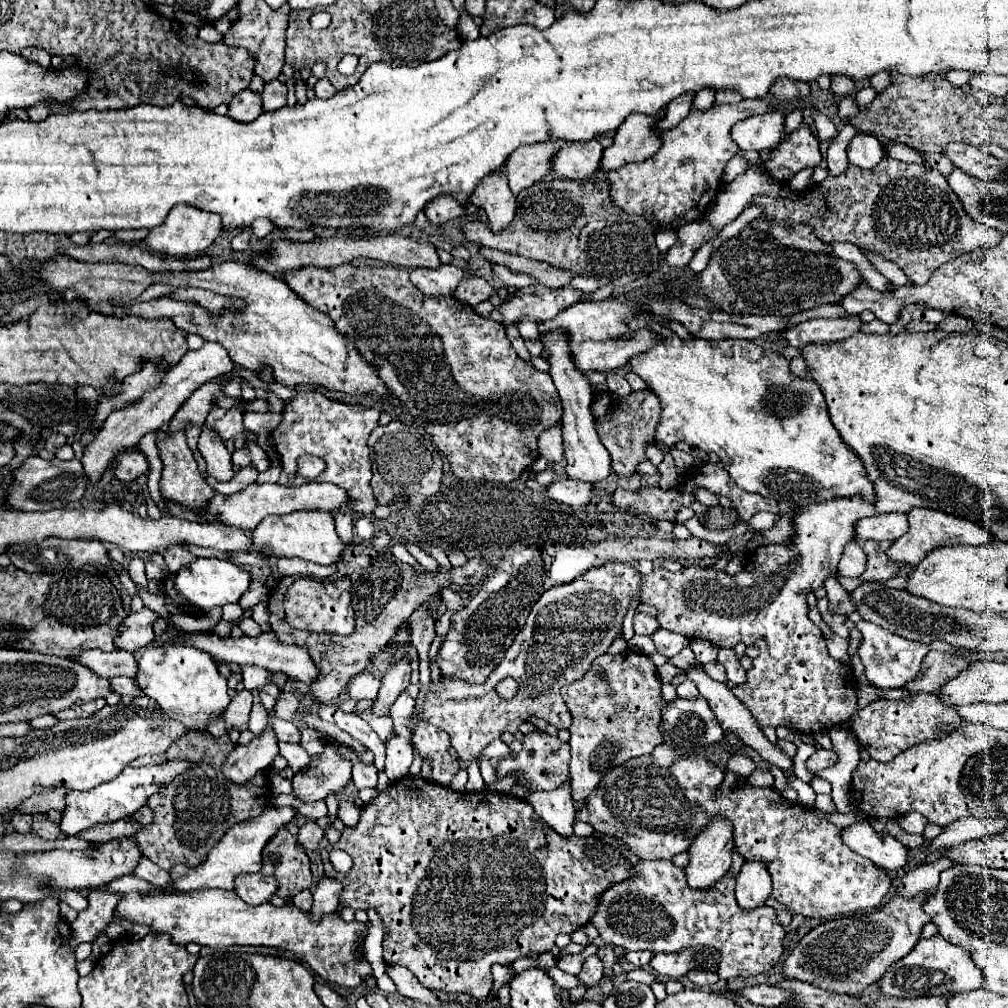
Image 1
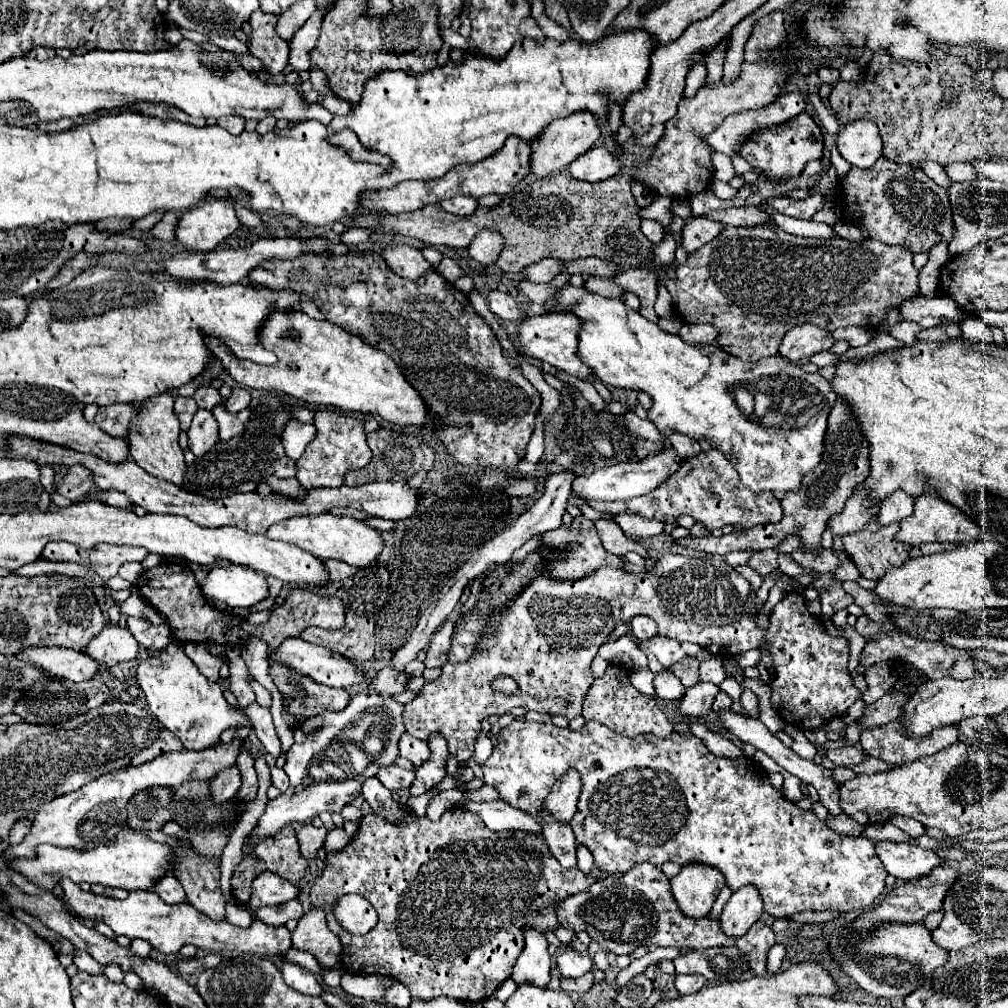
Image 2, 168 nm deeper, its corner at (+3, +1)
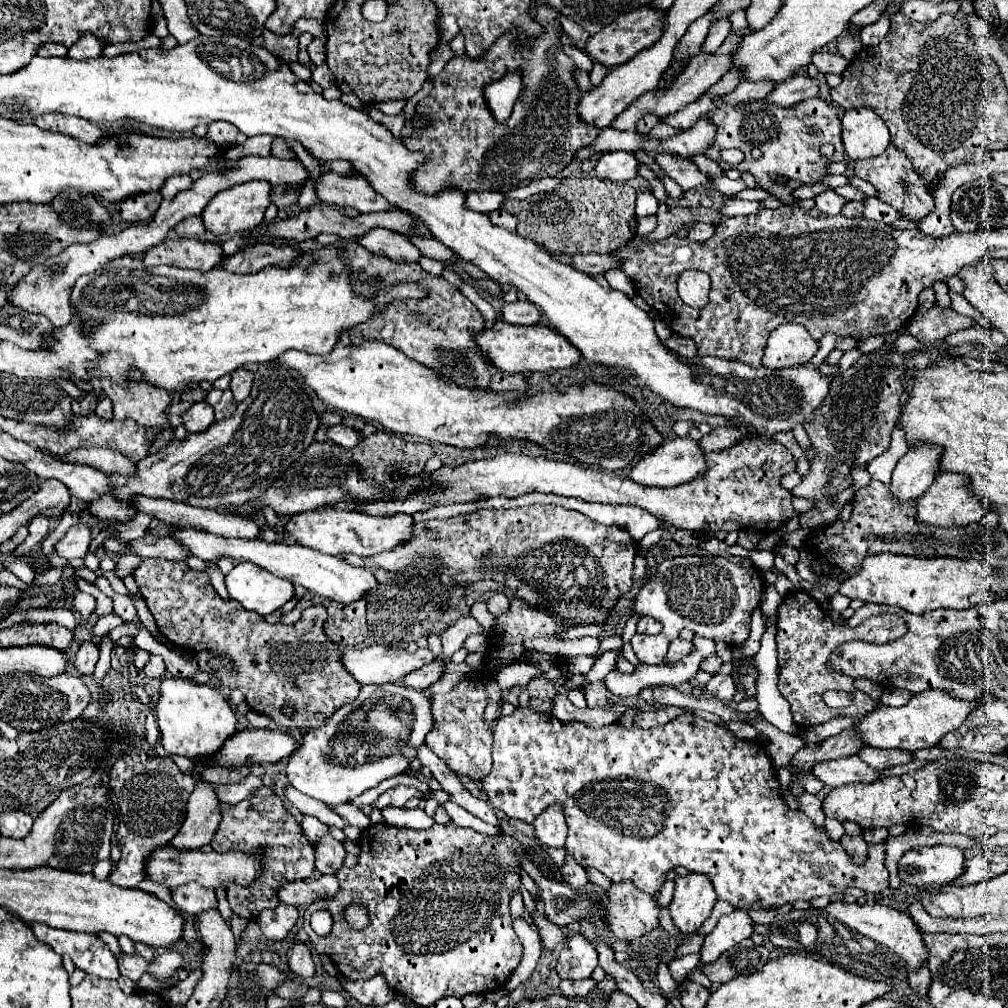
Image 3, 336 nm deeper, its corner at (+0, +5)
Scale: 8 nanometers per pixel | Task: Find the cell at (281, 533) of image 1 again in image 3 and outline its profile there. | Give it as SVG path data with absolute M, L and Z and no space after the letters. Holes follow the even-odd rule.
M318 509L318 511L306 511L302 515L292 515L288 523L284 525L284 529L300 545L318 549L326 555L354 553L360 557L368 557L368 555L394 549L402 541L410 539L412 523L414 523L412 517L404 513L398 513L392 517L372 517L372 515L364 515L358 511L346 511L346 509Z

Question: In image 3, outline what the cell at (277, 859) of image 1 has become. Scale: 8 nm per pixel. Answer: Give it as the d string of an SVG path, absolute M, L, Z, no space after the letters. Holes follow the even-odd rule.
M278 795L268 797L250 797L236 805L222 803L222 823L212 839L212 849L218 853L226 851L244 851L246 855L262 855L262 873L248 887L238 887L236 883L228 883L228 901L234 913L254 919L262 909L276 907L278 887L286 881L304 881L314 873L314 849L306 843L302 835L300 821L294 819L292 813L286 811L284 801Z

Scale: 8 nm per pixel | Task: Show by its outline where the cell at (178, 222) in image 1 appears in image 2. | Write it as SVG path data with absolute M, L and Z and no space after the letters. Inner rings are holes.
M209 199L187 211L177 227L177 241L187 251L213 251L223 239L241 227L233 203L227 199Z

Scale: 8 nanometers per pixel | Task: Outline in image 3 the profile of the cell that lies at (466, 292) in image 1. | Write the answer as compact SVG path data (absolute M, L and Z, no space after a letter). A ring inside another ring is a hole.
M518 299L514 303L504 303L502 319L514 325L536 325L540 321L540 313L530 301Z

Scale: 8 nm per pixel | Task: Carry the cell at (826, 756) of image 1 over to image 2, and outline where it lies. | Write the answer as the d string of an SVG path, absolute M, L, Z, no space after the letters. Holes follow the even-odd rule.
M853 745L853 747L841 747L841 749L829 749L827 751L827 757L835 763L835 765L841 765L841 767L853 767L857 763L861 763L865 759L865 751L863 747L859 745Z

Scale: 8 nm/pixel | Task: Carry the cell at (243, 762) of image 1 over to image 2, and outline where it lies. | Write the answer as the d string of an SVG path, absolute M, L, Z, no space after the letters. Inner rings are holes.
M227 767L227 769L219 771L215 777L209 779L211 801L213 803L229 801L231 797L235 797L239 785L241 785L241 775L239 775L237 767Z

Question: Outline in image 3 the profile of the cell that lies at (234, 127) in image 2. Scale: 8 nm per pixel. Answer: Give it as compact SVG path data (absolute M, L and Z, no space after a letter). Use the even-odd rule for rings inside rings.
M218 121L218 123L208 125L208 135L206 137L220 147L228 147L228 145L236 145L238 129L234 125L226 123L226 121Z

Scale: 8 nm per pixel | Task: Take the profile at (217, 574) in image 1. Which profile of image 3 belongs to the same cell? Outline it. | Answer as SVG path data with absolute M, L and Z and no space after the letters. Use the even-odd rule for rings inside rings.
M248 561L238 563L226 575L226 589L234 601L260 615L274 613L294 597L294 585L290 581L274 577Z

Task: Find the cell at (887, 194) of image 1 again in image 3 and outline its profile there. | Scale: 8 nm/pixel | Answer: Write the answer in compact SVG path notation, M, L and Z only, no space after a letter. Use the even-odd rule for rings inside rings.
M890 145L880 157L874 159L864 159L864 161L856 161L854 163L854 173L868 181L870 185L874 185L874 189L878 191L878 199L882 199L884 203L892 205L898 209L898 213L910 221L920 221L924 219L928 213L934 211L934 197L932 191L928 189L926 181L914 171L910 159L896 149L894 145Z

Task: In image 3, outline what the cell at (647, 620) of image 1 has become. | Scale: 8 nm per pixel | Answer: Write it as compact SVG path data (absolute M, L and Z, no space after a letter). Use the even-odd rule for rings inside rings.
M642 617L636 625L636 631L646 633L646 635L656 635L656 633L660 633L660 629L662 629L662 625L652 617Z

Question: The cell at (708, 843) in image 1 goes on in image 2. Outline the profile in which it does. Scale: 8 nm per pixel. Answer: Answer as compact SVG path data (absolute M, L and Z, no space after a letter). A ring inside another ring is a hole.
M683 867L681 873L671 879L671 893L683 915L691 919L699 919L711 911L723 885L725 885L723 875L719 875L719 871L711 871L711 867Z

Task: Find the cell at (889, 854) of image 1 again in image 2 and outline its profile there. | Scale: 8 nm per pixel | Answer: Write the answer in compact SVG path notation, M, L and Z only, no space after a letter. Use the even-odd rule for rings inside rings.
M893 841L877 843L877 855L883 867L889 871L889 875L901 881L921 879L929 875L935 867L945 863L945 859L933 851L925 851L909 843L893 843Z

